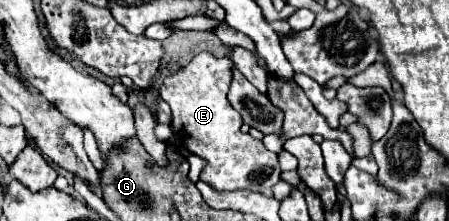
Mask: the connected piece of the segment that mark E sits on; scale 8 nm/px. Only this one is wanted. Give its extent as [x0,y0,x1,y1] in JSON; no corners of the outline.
[160,51,280,193]

